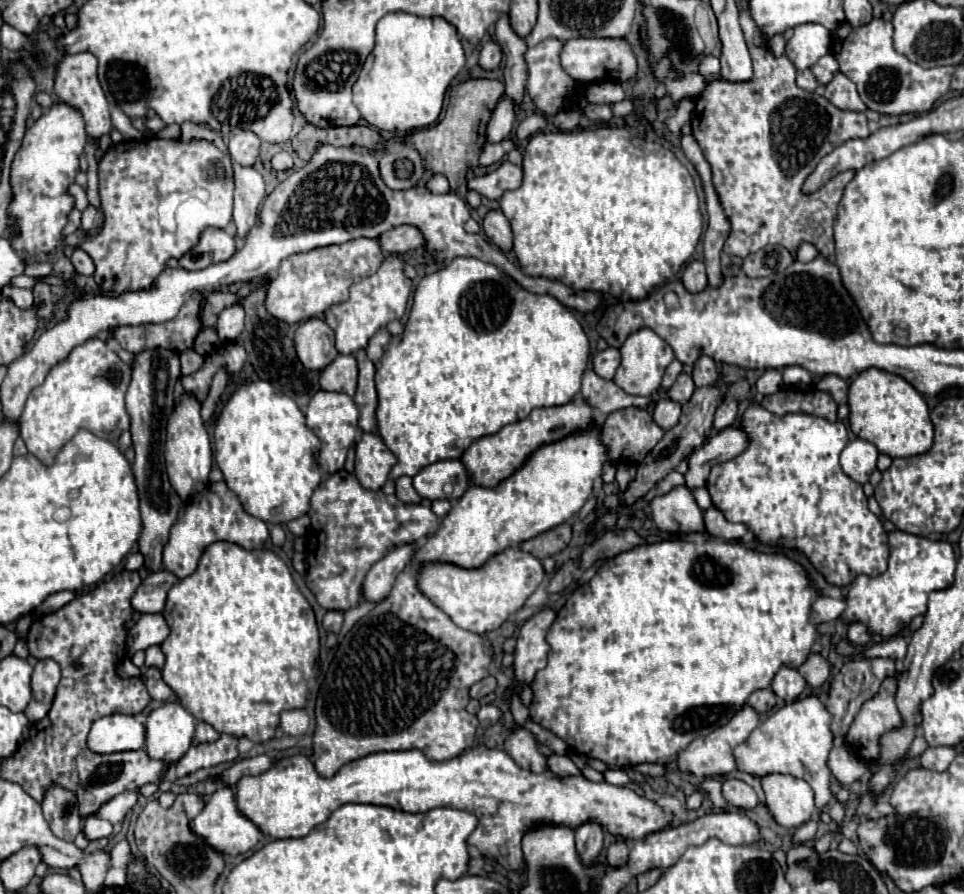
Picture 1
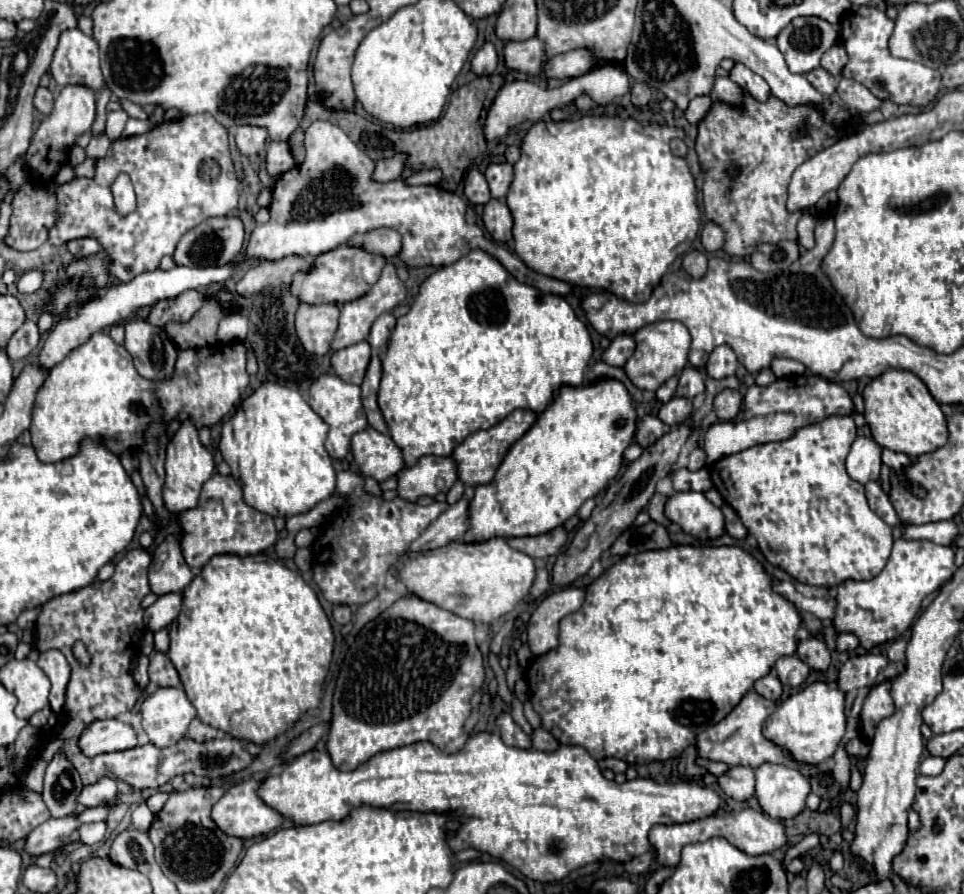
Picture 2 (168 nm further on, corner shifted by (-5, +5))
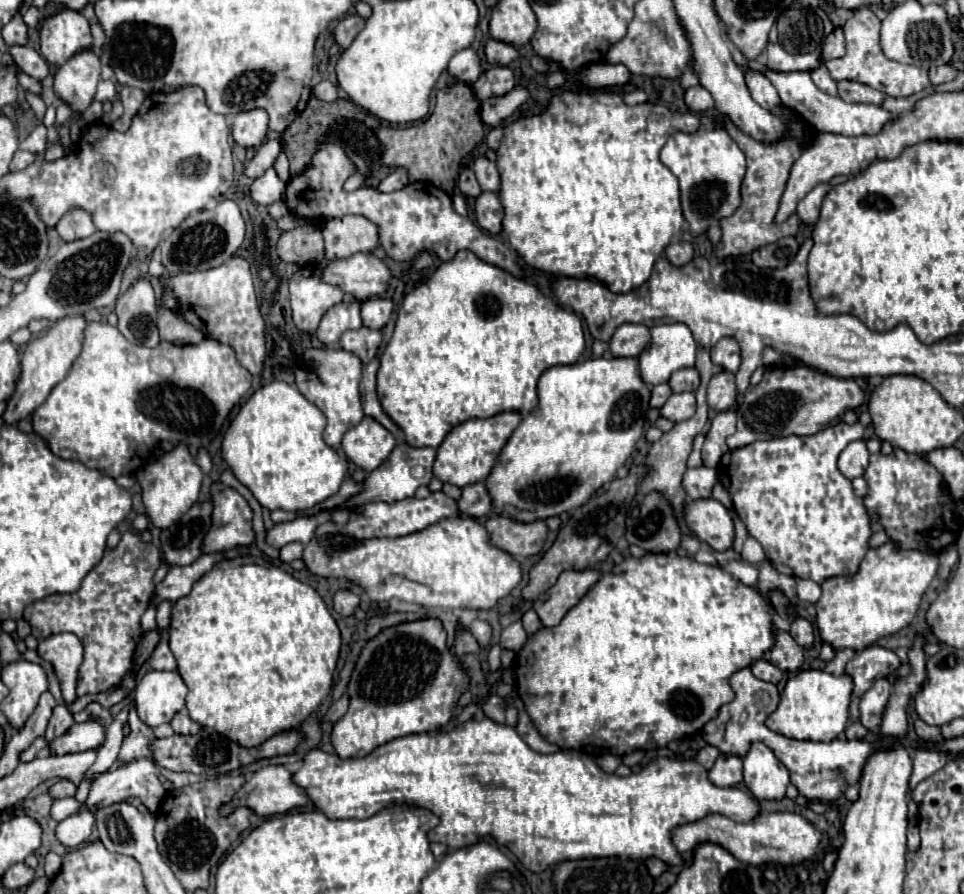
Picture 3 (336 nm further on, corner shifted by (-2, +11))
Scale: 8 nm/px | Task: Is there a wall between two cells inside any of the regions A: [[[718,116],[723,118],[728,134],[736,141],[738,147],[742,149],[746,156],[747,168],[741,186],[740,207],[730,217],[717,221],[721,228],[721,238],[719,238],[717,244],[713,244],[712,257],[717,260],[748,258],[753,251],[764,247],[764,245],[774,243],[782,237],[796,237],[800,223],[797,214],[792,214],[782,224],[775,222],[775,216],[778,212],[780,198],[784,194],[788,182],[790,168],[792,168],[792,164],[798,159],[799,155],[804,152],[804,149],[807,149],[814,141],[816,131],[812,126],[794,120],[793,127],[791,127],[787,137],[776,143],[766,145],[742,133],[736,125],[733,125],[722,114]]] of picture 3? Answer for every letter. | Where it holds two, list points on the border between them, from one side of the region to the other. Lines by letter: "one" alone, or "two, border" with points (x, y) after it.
A: one

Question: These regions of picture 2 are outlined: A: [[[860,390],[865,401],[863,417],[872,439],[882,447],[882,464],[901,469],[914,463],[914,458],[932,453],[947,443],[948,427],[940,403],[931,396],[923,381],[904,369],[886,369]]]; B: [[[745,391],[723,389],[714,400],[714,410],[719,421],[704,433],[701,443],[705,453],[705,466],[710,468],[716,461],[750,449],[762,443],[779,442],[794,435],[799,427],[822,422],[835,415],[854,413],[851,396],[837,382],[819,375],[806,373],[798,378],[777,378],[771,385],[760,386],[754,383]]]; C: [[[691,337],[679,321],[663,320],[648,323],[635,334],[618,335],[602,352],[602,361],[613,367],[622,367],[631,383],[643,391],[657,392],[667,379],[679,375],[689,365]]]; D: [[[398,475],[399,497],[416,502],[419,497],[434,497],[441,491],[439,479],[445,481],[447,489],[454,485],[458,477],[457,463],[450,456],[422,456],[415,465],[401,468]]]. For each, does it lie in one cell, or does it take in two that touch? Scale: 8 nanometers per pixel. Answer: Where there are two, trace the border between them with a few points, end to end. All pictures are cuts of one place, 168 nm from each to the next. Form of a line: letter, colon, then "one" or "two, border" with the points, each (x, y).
A: two, border (882, 448), (896, 450), (913, 458)
B: two, border (743, 393), (740, 411), (733, 418), (718, 422)
C: two, border (632, 336), (635, 344), (634, 350), (623, 367)
D: one

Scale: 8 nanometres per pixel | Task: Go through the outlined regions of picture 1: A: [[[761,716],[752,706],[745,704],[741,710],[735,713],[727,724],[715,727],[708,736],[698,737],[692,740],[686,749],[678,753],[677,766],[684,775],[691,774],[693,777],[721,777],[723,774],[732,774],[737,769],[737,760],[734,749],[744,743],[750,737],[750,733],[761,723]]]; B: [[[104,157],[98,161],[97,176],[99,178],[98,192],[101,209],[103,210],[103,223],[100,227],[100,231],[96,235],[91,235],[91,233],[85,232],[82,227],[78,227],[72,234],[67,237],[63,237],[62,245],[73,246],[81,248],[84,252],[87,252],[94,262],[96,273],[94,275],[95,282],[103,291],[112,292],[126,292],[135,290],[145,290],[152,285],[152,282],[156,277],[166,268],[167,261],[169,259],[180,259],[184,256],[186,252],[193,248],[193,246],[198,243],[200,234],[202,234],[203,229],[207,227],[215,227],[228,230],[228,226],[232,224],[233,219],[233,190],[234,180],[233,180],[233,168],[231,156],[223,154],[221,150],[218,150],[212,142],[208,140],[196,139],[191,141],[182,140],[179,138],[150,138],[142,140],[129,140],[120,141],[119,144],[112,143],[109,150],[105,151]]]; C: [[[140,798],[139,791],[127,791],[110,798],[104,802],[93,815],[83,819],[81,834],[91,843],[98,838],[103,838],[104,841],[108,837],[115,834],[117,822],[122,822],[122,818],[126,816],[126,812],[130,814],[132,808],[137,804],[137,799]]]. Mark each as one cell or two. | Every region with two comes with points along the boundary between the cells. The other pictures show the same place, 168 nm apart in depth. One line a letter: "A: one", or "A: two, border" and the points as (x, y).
A: one
B: one
C: two, border (92, 815), (106, 819), (114, 827)

